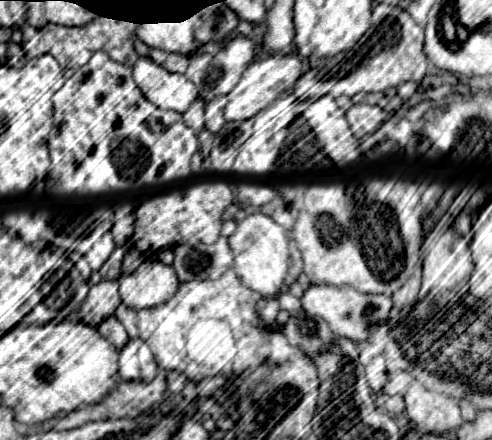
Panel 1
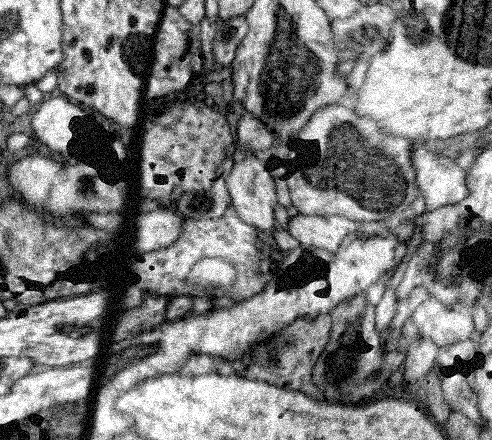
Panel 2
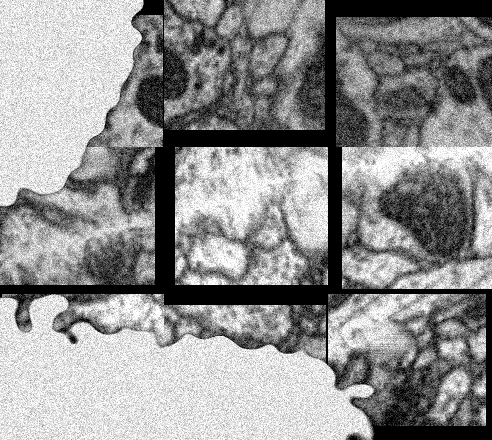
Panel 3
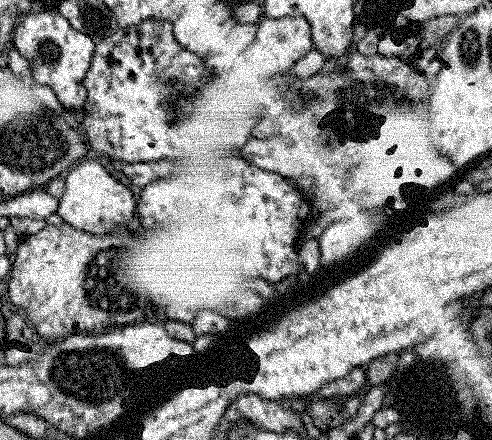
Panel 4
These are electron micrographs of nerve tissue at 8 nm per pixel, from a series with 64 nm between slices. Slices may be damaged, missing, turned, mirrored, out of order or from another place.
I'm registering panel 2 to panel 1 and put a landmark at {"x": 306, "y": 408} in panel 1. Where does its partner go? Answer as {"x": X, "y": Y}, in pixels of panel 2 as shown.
{"x": 309, "y": 356}

